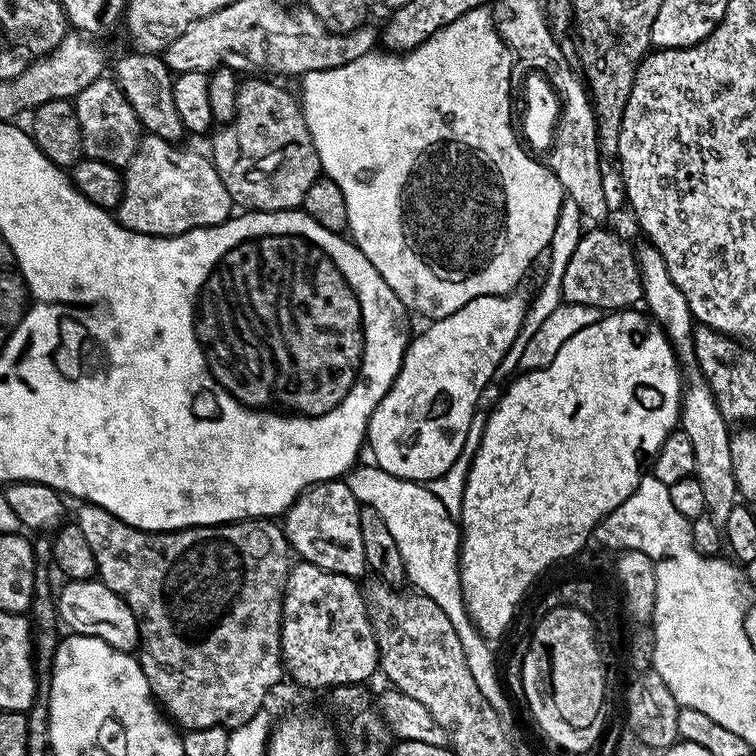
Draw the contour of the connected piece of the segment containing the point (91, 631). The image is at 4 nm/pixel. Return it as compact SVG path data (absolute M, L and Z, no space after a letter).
M99 578L90 580L68 580L65 588L58 592L58 611L63 624L69 633L78 636L102 638L114 650L135 653L140 642L140 631L136 625L136 615L126 606L124 599Z

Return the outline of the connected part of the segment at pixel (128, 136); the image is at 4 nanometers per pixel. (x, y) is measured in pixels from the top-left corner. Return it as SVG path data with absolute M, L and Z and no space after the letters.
M101 78L90 82L86 90L75 96L78 122L82 126L82 142L84 156L89 160L101 160L123 169L130 158L138 150L142 139L142 129L134 114L134 106L126 102L126 94L122 94L119 84L112 78Z

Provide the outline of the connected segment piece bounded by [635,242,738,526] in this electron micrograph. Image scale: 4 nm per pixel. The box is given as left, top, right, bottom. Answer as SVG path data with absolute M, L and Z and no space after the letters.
M649 242L642 243L641 248L635 249L636 261L640 267L640 277L642 278L642 286L644 287L643 303L648 304L647 311L653 320L659 324L660 329L668 335L668 340L676 350L676 355L686 372L686 387L682 392L682 403L680 405L680 422L679 427L686 434L686 438L690 438L690 443L694 446L694 464L696 466L696 477L698 482L702 482L702 491L706 497L706 506L708 507L707 515L714 518L714 522L723 526L726 518L730 518L730 510L734 510L734 506L738 503L738 493L736 490L736 479L734 478L734 462L730 458L730 442L732 441L732 432L728 421L722 418L722 414L718 410L718 406L714 402L714 394L710 390L710 386L704 380L704 375L696 367L696 351L692 345L692 333L694 331L694 321L692 311L686 302L686 298L682 294L682 290L678 290L678 286L674 284L670 278L670 270L666 268L666 262L662 258L662 254Z

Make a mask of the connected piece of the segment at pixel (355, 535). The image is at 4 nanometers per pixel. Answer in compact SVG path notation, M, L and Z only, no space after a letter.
M343 479L323 480L320 484L314 484L305 490L297 500L283 513L282 527L288 538L291 551L296 552L301 561L313 564L327 572L342 574L360 578L365 575L368 563L366 562L366 550L362 548L362 534L360 533L360 509L362 505L354 498L350 486Z

